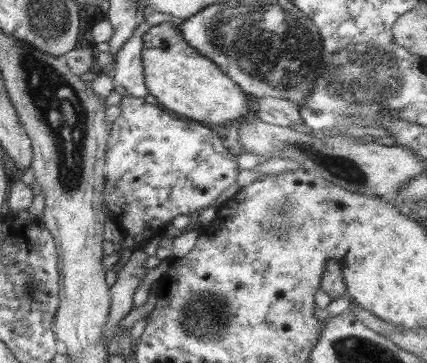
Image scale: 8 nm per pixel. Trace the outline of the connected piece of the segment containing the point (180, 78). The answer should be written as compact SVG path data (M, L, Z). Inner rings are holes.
M172 22L152 26L144 34L142 50L145 84L150 95L168 112L202 125L228 126L248 114L250 97L210 58L194 49Z

